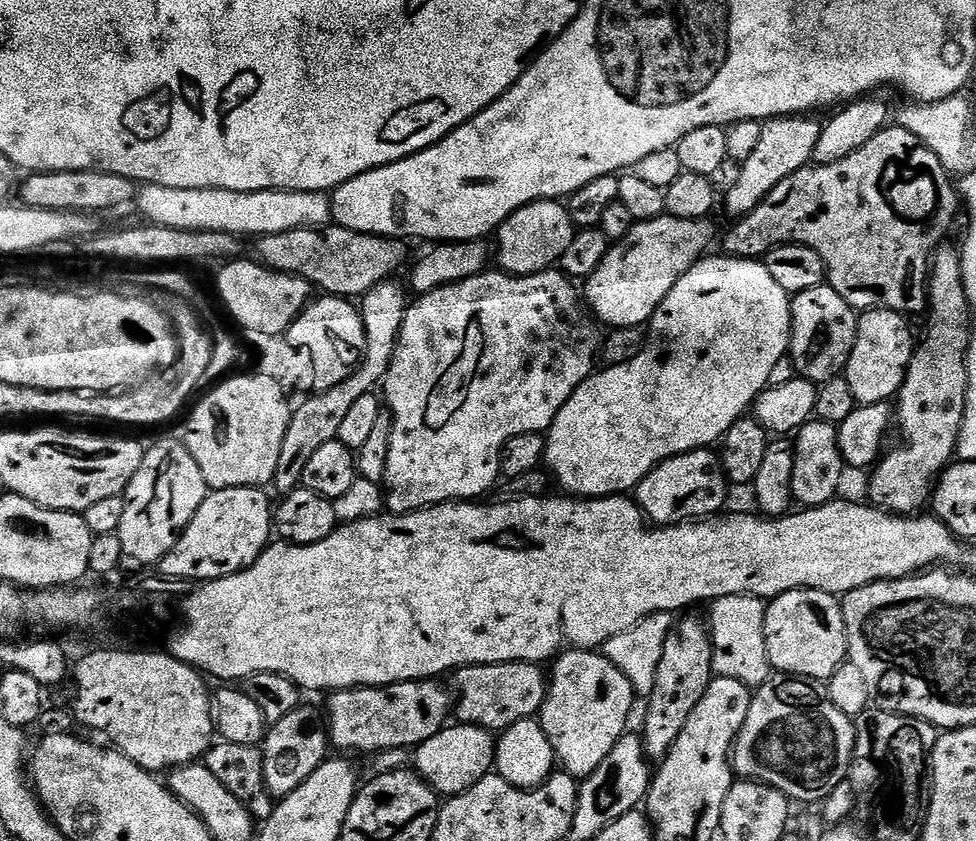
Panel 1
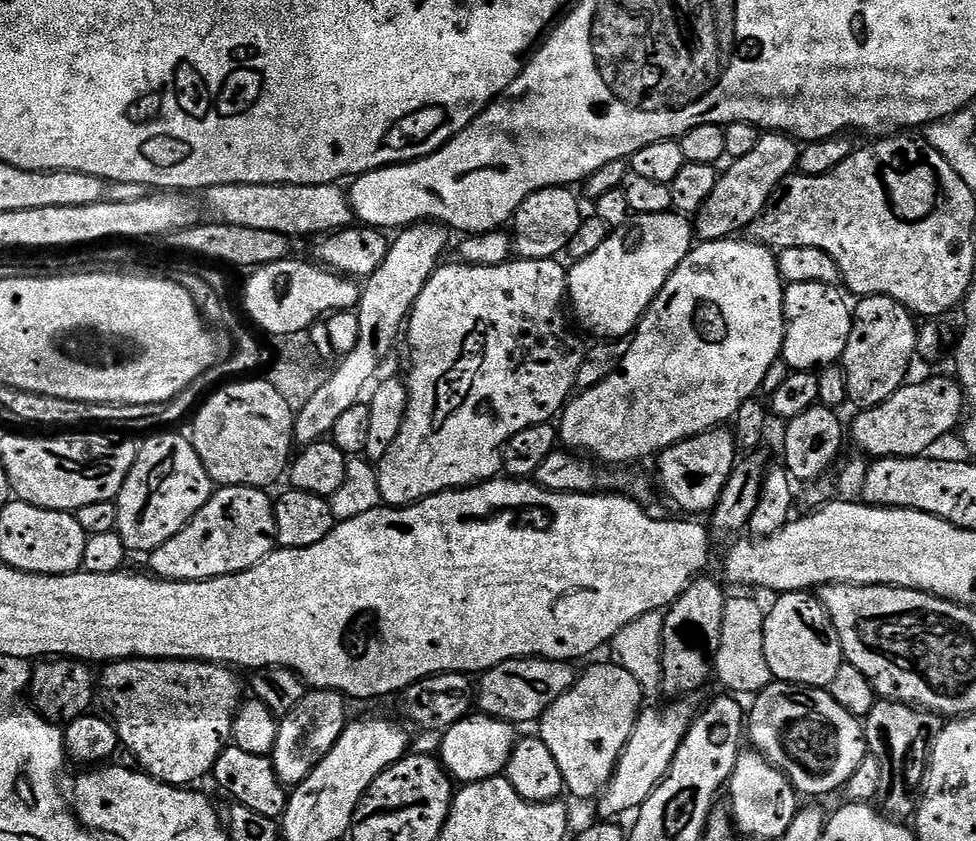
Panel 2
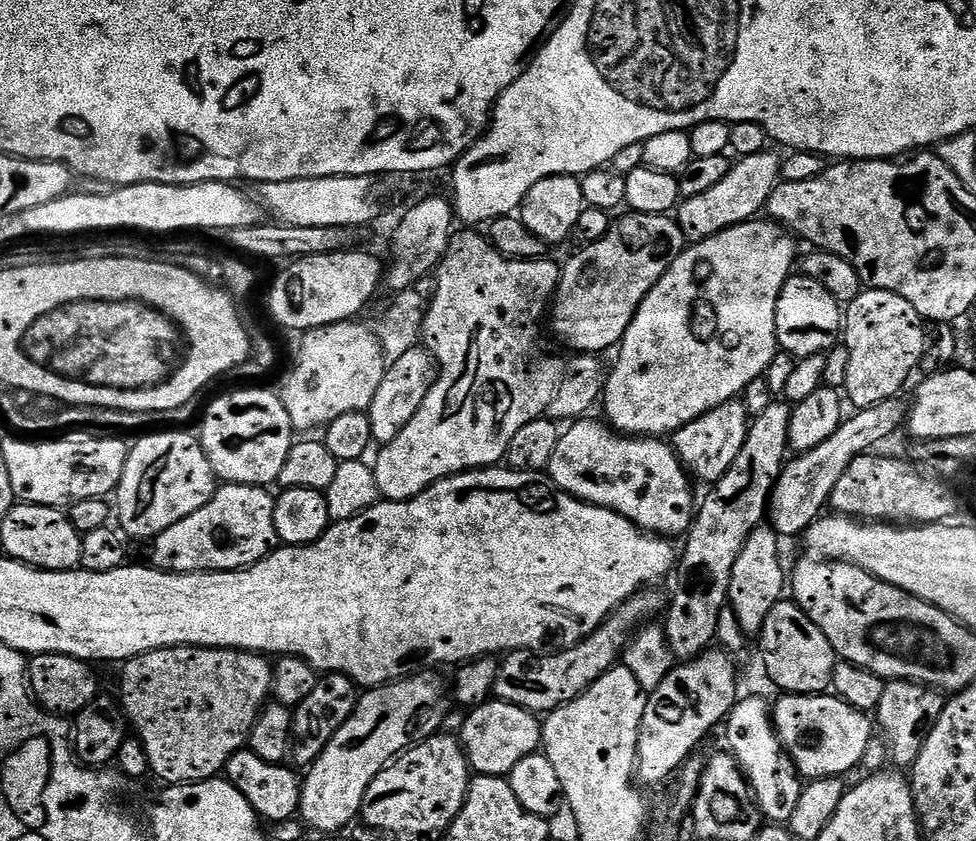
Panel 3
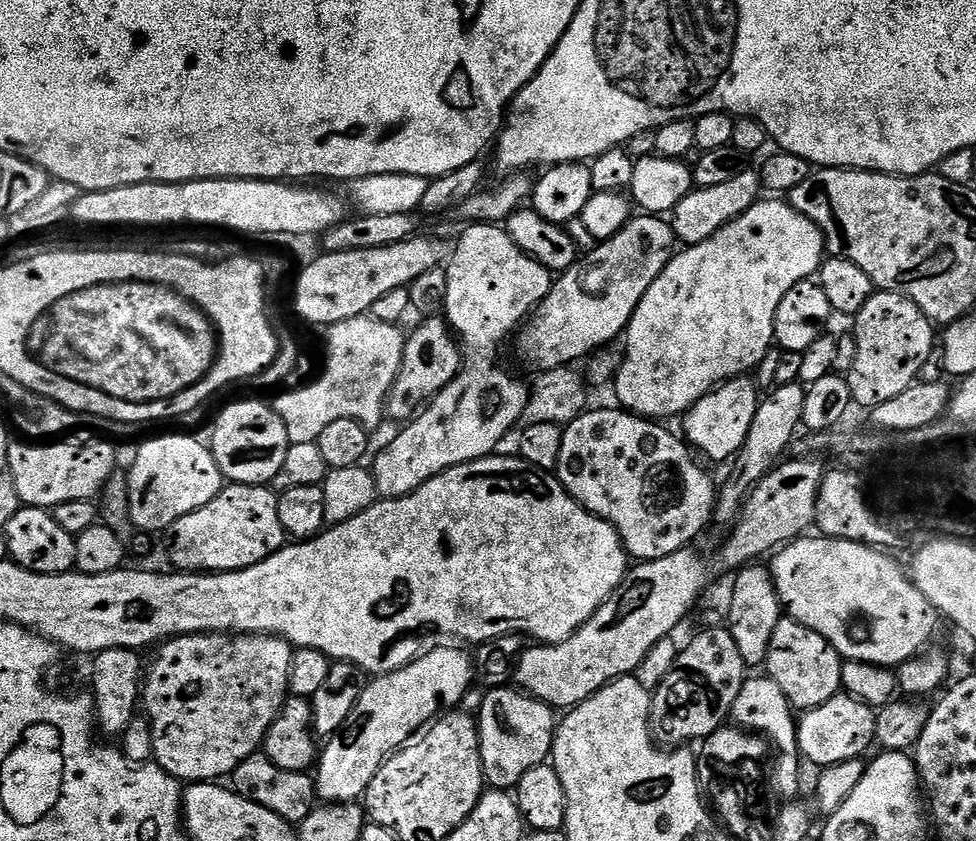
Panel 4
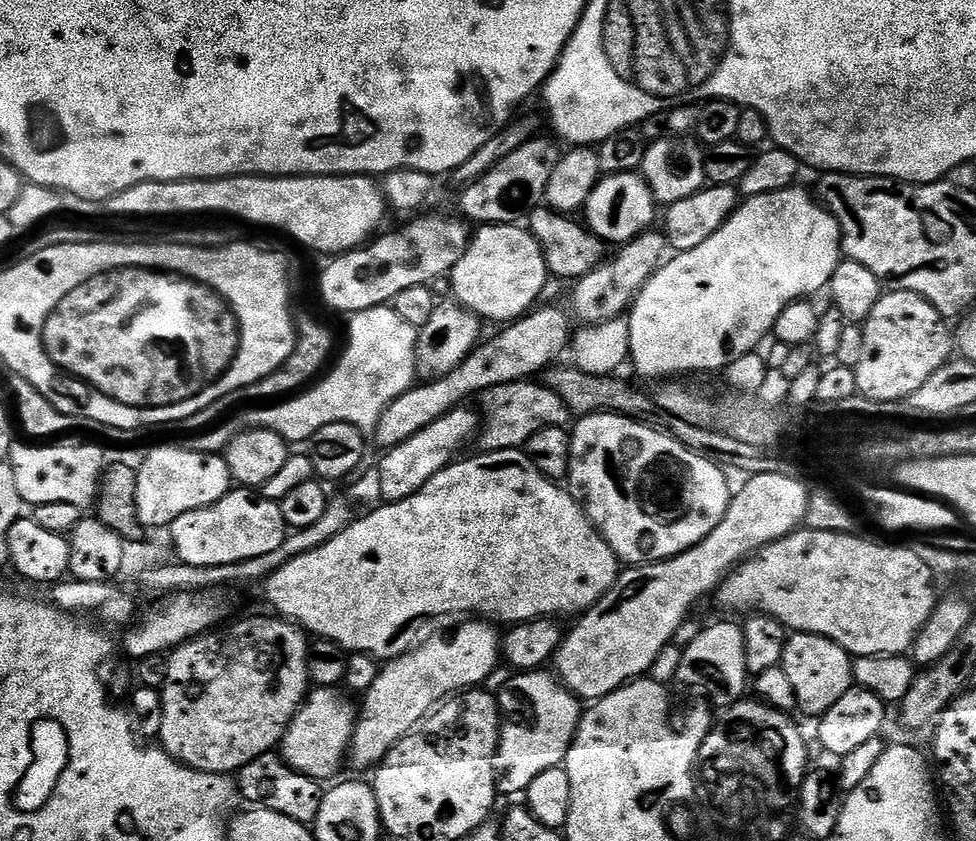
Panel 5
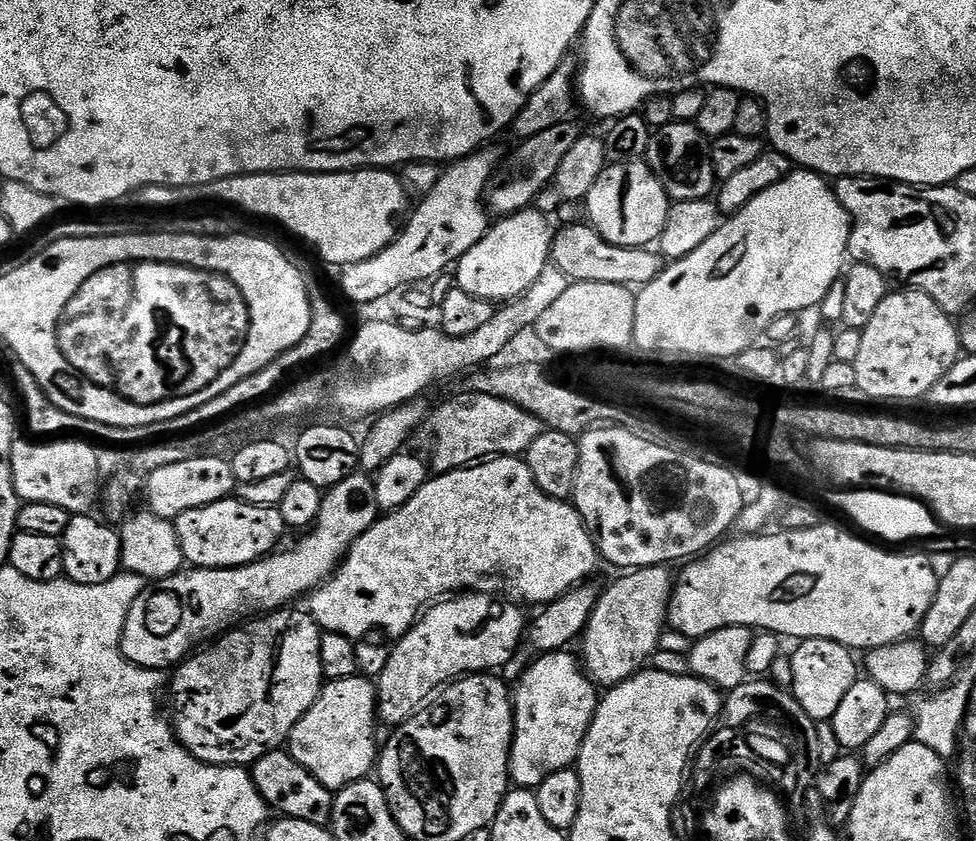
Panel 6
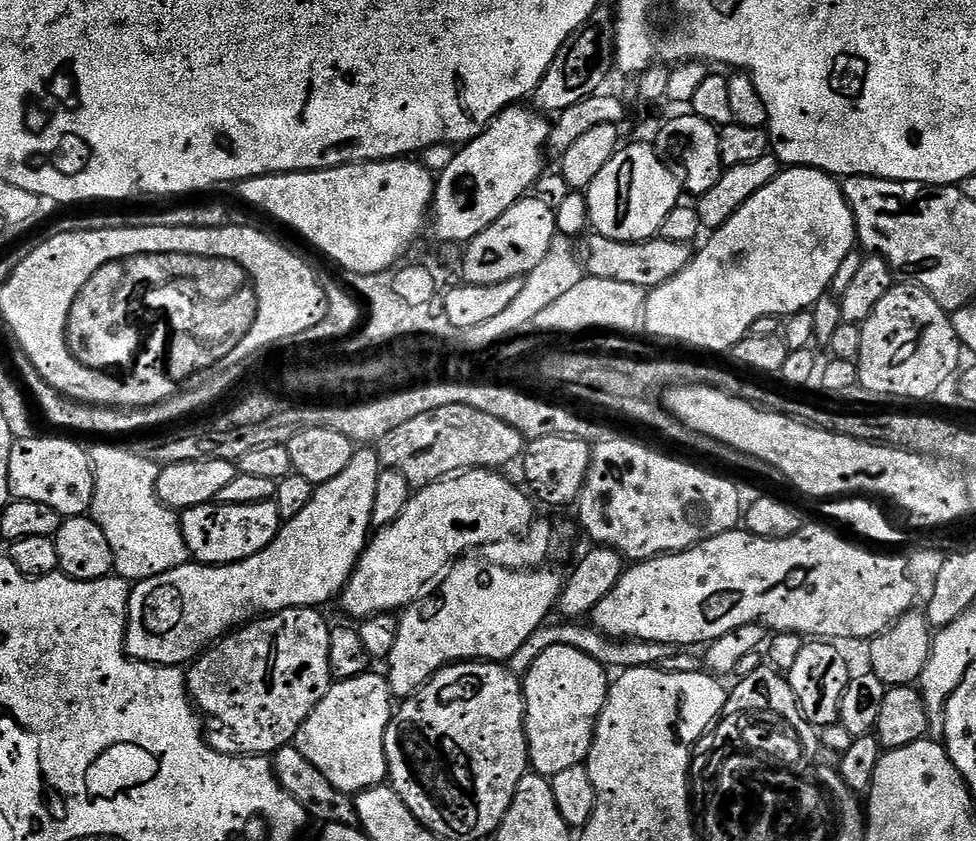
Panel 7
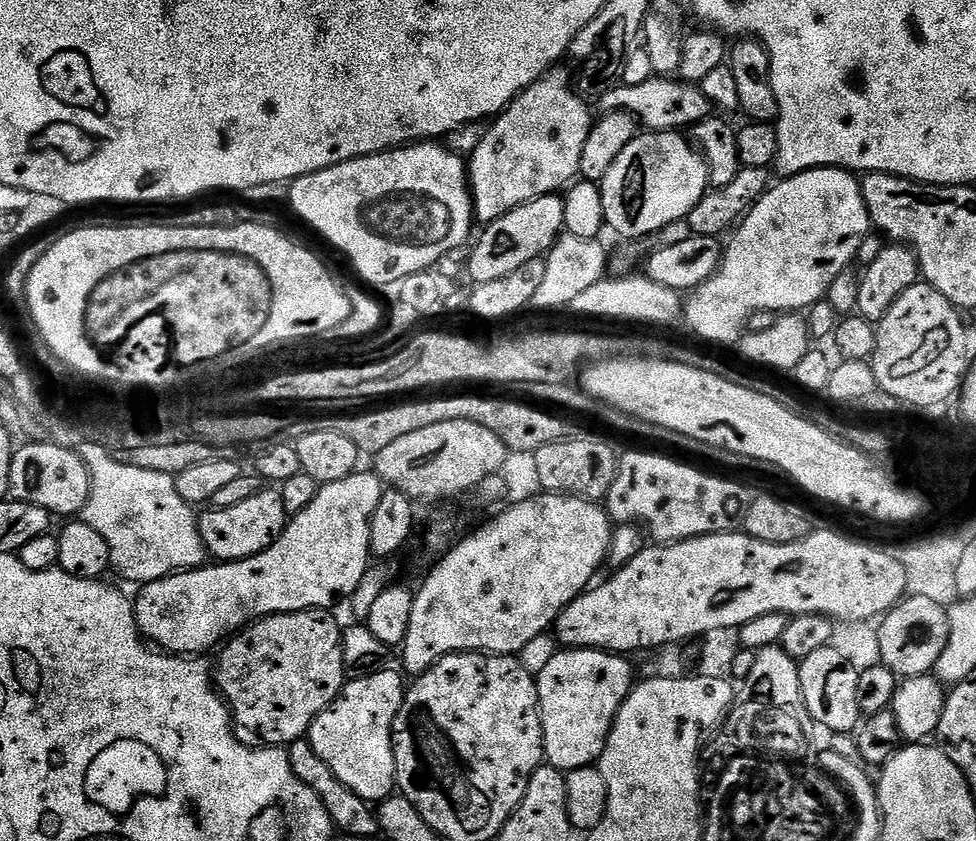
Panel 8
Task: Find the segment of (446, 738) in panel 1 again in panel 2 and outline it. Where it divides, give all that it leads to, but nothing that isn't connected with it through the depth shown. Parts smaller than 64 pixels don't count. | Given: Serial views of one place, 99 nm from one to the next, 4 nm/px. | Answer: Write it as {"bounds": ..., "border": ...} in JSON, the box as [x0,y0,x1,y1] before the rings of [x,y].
{"bounds":[438,714,518,785],"border":[[[469,714],[454,726],[444,729],[438,759],[453,781],[461,785],[488,780],[491,776],[501,775],[510,762],[510,754],[518,739],[517,729],[507,720],[499,720],[483,714]]]}

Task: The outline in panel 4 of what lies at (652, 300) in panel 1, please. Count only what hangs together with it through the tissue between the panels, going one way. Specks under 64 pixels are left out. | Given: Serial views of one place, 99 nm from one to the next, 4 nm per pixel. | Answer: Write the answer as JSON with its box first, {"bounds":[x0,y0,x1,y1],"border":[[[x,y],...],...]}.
{"bounds":[515,214,678,373],"border":[[[656,214],[636,215],[629,219],[626,226],[622,226],[622,230],[618,230],[618,234],[597,243],[593,252],[588,252],[585,256],[583,253],[575,264],[571,264],[566,271],[555,277],[552,289],[529,315],[515,337],[516,352],[526,367],[536,368],[535,371],[541,373],[575,365],[575,360],[583,361],[599,353],[605,346],[611,345],[608,343],[619,332],[621,335],[627,329],[632,315],[638,310],[638,302],[642,302],[646,290],[650,290],[650,286],[662,274],[664,267],[672,261],[673,249],[678,244],[675,234],[672,233],[671,223],[667,219]]]}

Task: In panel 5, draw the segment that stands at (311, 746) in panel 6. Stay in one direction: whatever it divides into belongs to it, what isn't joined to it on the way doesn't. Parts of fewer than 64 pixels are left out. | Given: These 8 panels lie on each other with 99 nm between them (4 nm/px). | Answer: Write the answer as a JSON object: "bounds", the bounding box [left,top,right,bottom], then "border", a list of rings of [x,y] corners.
{"bounds":[278,687,358,781],"border":[[[313,687],[304,697],[296,717],[288,724],[284,738],[278,745],[279,755],[283,756],[284,761],[311,780],[331,781],[331,776],[346,764],[352,731],[356,729],[358,708],[355,703],[352,705],[347,700],[349,697],[343,691],[341,692],[336,688]]]}

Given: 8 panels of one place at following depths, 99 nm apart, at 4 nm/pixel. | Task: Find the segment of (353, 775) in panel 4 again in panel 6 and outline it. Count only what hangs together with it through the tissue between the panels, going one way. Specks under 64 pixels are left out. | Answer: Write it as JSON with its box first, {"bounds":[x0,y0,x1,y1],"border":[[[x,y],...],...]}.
{"bounds":[375,590,526,726],"border":[[[468,590],[433,603],[412,625],[410,631],[391,645],[386,670],[382,670],[375,681],[376,706],[383,723],[385,720],[388,726],[402,724],[417,712],[433,695],[434,690],[453,680],[459,680],[461,676],[495,673],[503,669],[506,662],[510,662],[526,636],[525,609],[516,602],[507,604],[504,600],[491,600],[486,593],[480,591]]]}

